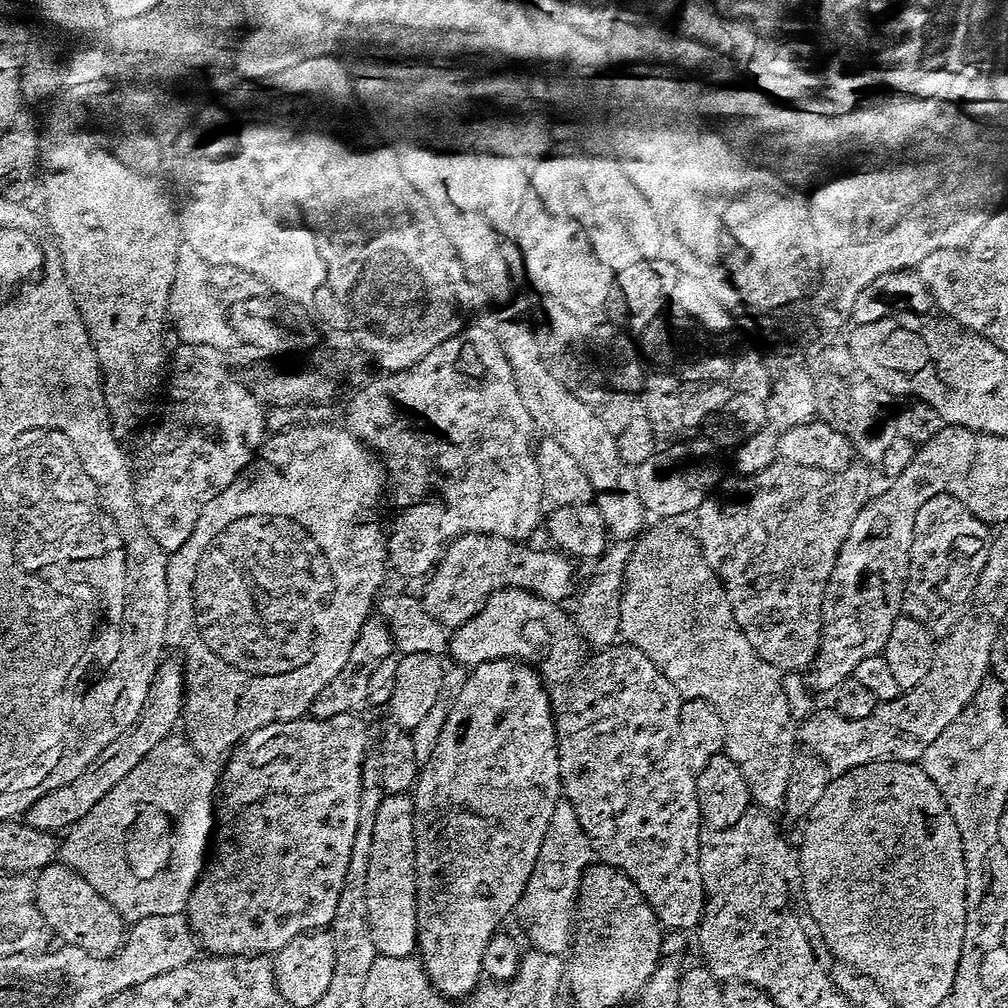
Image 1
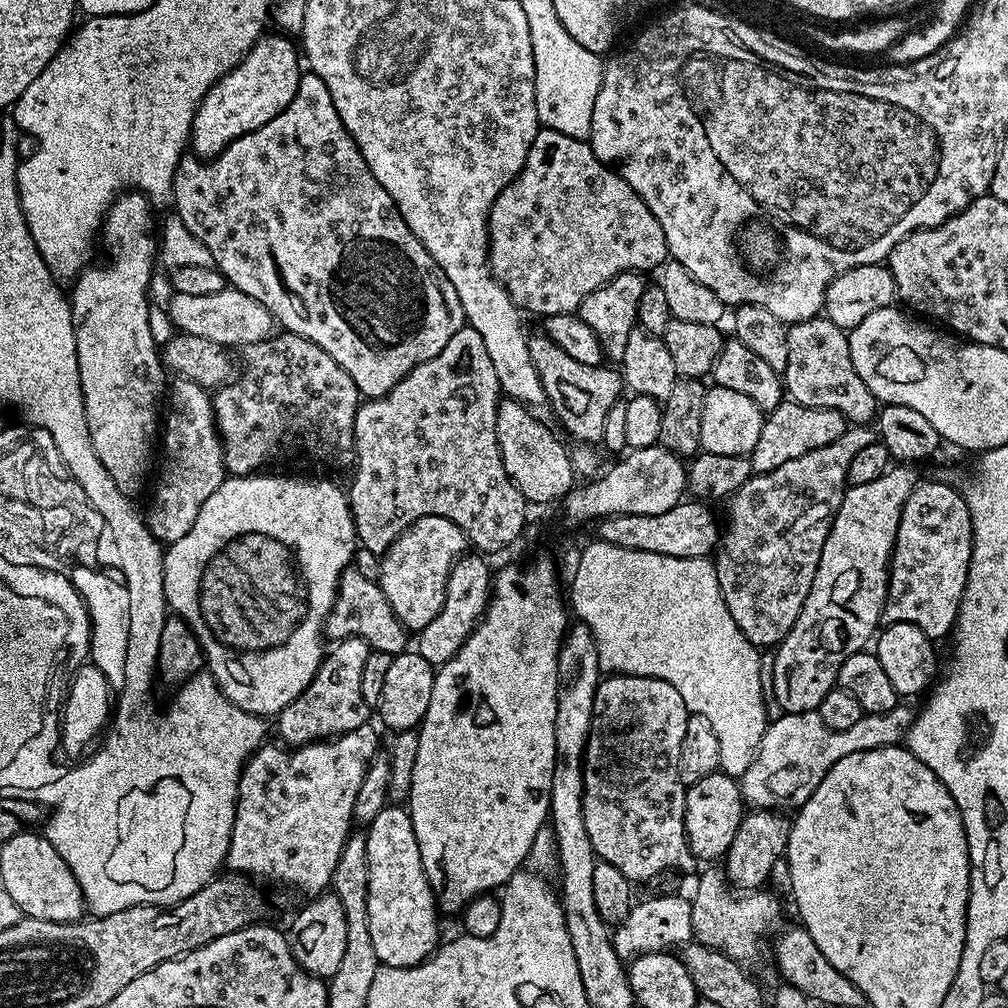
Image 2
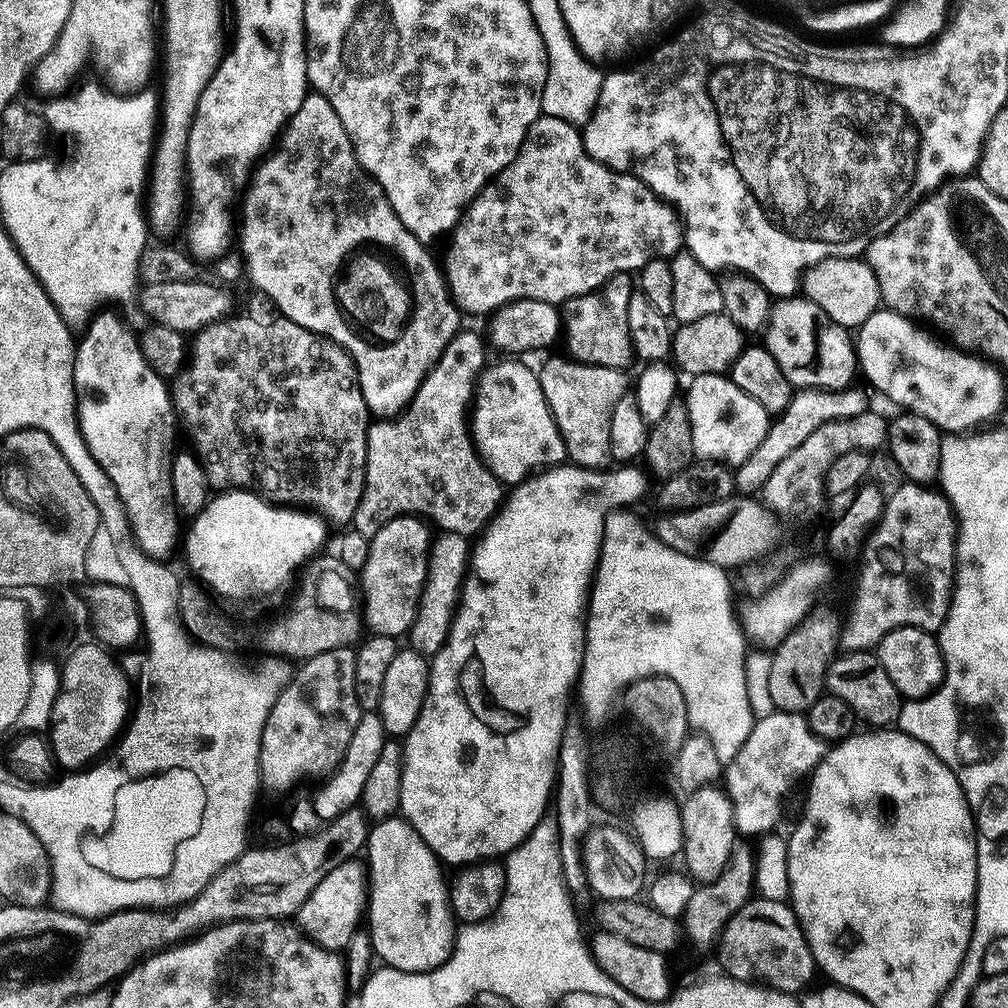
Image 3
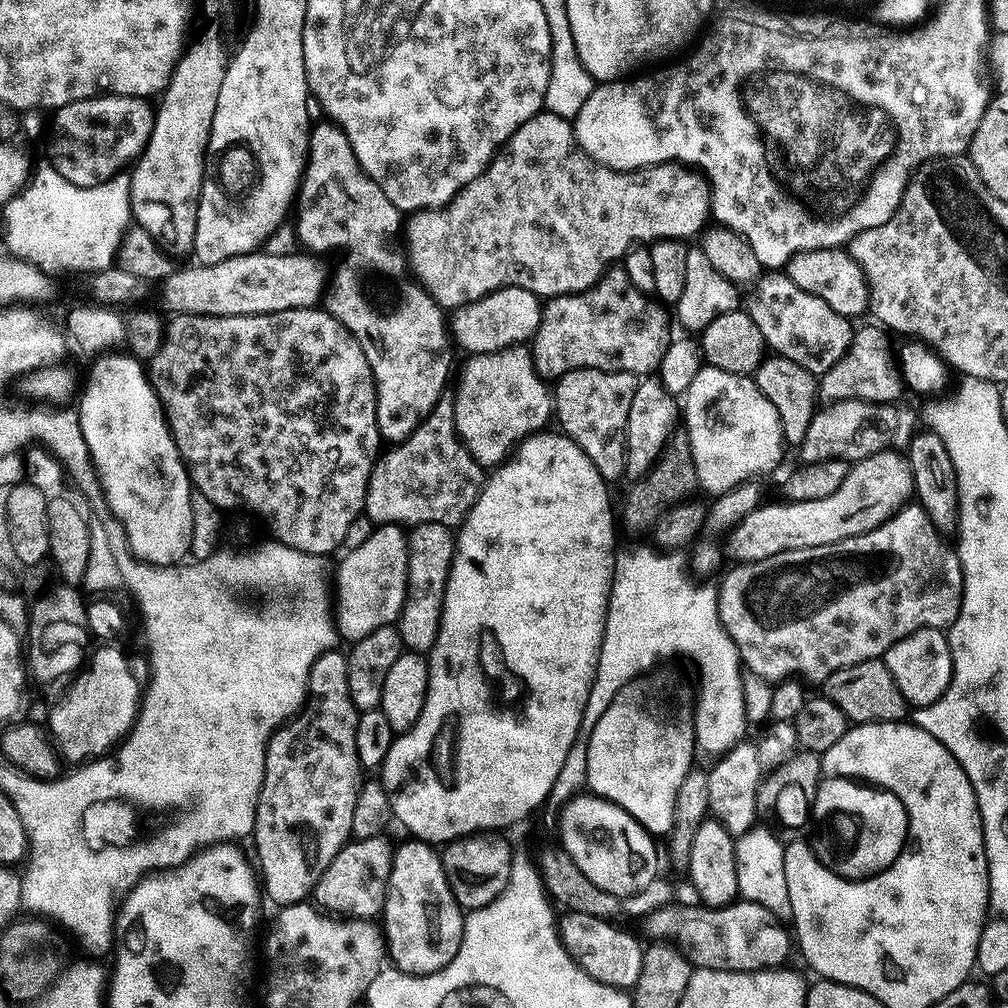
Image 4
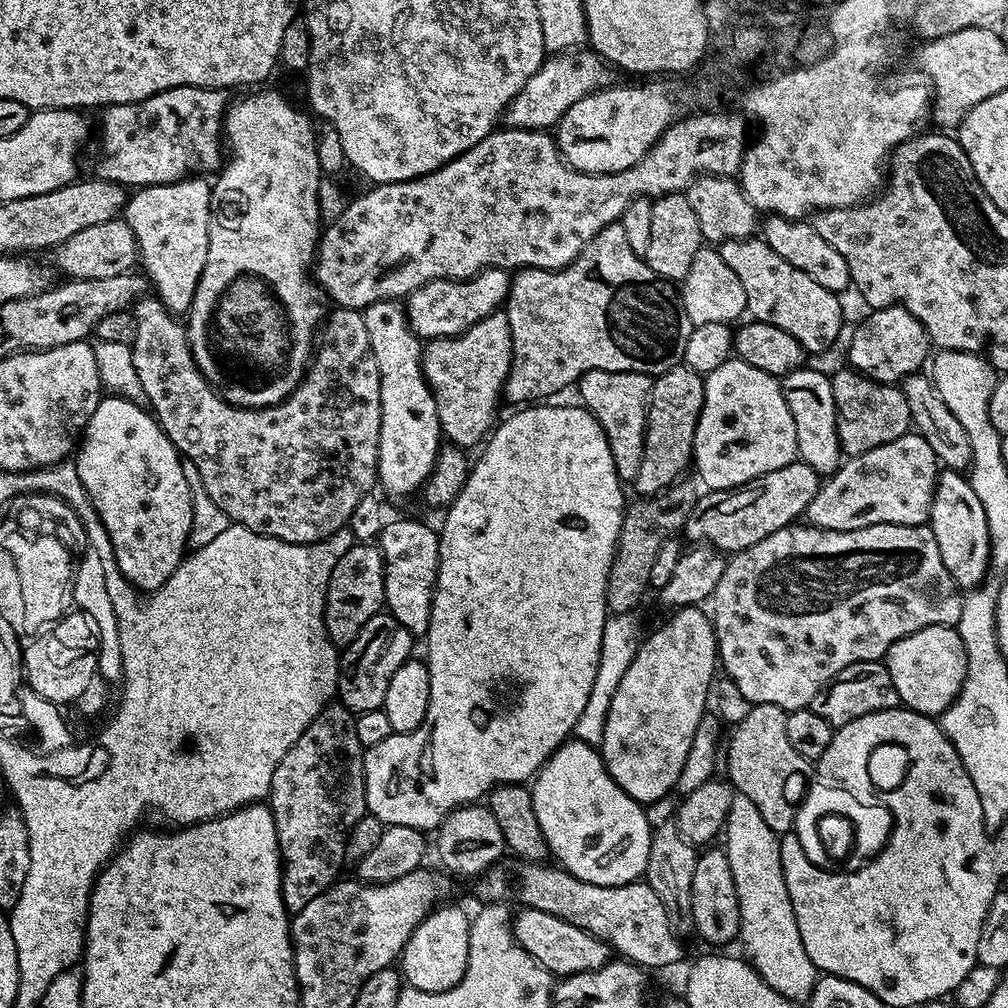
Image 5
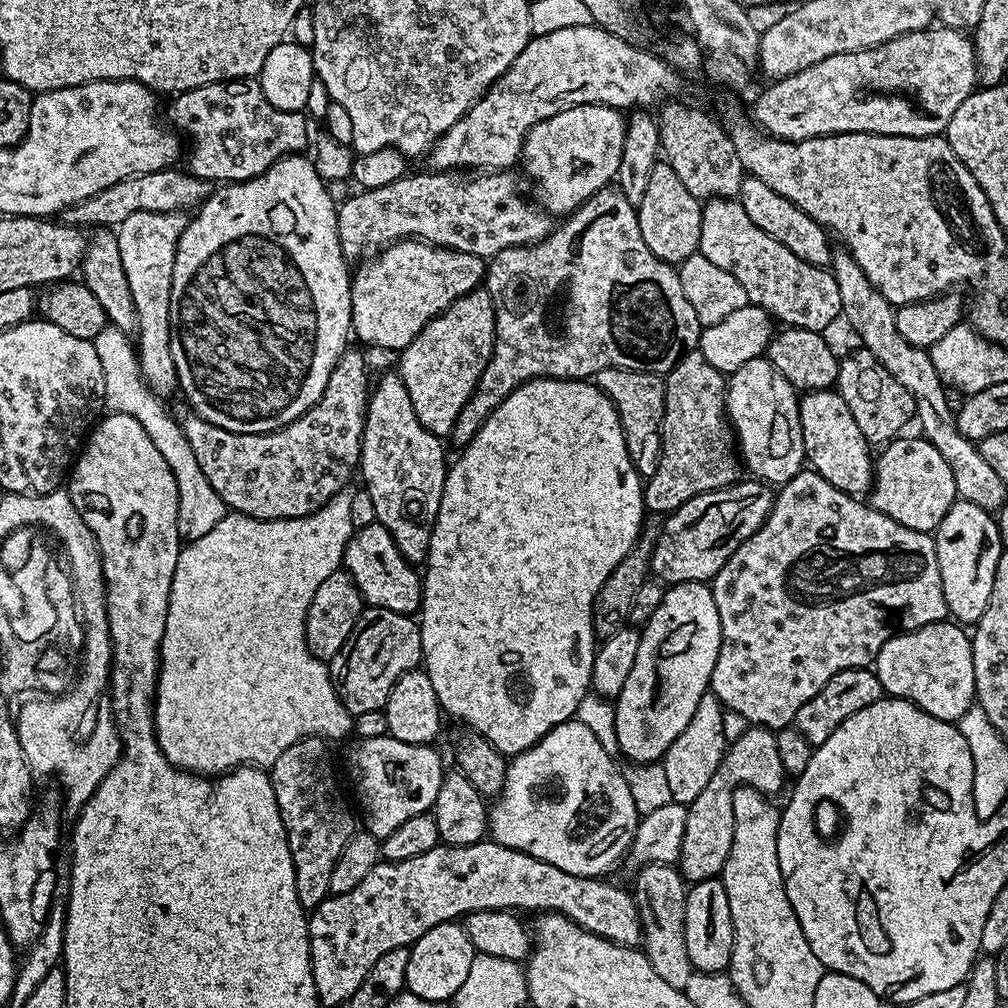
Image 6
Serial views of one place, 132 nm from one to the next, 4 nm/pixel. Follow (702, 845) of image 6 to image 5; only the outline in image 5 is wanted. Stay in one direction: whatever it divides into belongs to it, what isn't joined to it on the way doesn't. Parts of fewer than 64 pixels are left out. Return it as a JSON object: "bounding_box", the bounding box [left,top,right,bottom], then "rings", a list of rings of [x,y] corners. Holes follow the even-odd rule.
{"bounding_box":[724,703,812,834],"rings":[[[769,703],[753,705],[750,713],[731,729],[732,734],[724,750],[729,783],[737,791],[754,792],[767,824],[780,834],[787,833],[793,827],[796,801],[792,794],[801,797],[807,791],[810,782],[808,774],[812,772],[811,761],[798,753],[786,735],[787,717],[788,713],[780,706]]]}

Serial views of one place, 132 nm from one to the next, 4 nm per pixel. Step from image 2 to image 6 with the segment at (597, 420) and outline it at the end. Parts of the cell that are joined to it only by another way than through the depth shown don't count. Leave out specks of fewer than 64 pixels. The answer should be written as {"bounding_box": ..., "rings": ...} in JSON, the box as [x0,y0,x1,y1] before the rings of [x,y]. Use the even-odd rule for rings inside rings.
{"bounding_box":[594,368,665,477],"rings":[[[607,368],[598,370],[594,377],[597,388],[614,402],[622,430],[626,438],[626,450],[634,462],[641,477],[655,474],[660,461],[660,427],[664,417],[664,382],[665,377],[658,372],[626,370],[625,368]]]}

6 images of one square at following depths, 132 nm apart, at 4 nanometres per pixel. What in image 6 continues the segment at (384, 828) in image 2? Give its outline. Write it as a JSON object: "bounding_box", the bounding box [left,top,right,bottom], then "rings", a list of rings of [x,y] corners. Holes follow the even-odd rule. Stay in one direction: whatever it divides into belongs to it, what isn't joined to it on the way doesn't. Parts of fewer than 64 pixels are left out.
{"bounding_box":[405,922,477,1001],"rings":[[[449,922],[434,926],[426,930],[426,934],[422,934],[422,938],[418,938],[408,948],[405,989],[413,992],[418,998],[451,1001],[462,982],[466,982],[466,974],[470,974],[470,966],[477,954],[463,923]]]}

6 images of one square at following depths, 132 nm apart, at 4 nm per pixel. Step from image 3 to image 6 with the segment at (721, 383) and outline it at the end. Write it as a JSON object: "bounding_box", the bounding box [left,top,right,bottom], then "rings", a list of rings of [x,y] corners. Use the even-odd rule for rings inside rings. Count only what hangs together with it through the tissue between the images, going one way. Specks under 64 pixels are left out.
{"bounding_box":[726,358,805,486],"rings":[[[761,358],[746,362],[738,371],[731,373],[726,380],[726,411],[728,422],[736,437],[742,464],[753,477],[772,486],[785,484],[805,467],[804,443],[802,442],[802,422],[800,421],[800,401],[798,392],[775,369],[768,359]]]}

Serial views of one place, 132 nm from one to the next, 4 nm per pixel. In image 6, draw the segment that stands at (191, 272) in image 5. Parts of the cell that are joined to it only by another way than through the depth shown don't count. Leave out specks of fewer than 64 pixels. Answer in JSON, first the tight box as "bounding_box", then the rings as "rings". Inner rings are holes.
{"bounding_box":[115,212,185,398],"rings":[[[139,212],[130,214],[130,218],[115,229],[118,251],[122,253],[122,270],[126,270],[126,282],[130,284],[130,294],[134,298],[136,357],[144,381],[159,398],[167,398],[178,388],[174,358],[170,354],[170,302],[174,258],[185,223],[185,217],[178,212]]]}

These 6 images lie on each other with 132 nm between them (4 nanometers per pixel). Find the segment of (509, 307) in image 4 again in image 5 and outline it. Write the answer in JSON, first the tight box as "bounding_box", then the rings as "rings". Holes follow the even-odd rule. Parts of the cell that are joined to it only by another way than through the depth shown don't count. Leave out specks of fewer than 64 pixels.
{"bounding_box":[406,268,512,341],"rings":[[[484,268],[468,280],[435,280],[423,284],[406,297],[408,325],[425,341],[438,340],[442,336],[461,336],[498,311],[507,301],[511,285],[512,276],[506,268]]]}

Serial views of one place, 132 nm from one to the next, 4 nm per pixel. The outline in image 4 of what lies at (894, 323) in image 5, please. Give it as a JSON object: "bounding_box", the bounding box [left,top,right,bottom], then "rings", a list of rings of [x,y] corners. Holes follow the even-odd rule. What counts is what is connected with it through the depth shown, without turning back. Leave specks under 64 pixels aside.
{"bounding_box":[818,327,906,404],"rings":[[[857,327],[853,331],[852,341],[844,357],[819,377],[818,392],[825,401],[857,399],[869,400],[875,404],[892,404],[906,392],[897,357],[896,360],[892,357],[892,344],[888,341],[889,333],[883,327],[871,327]]]}

